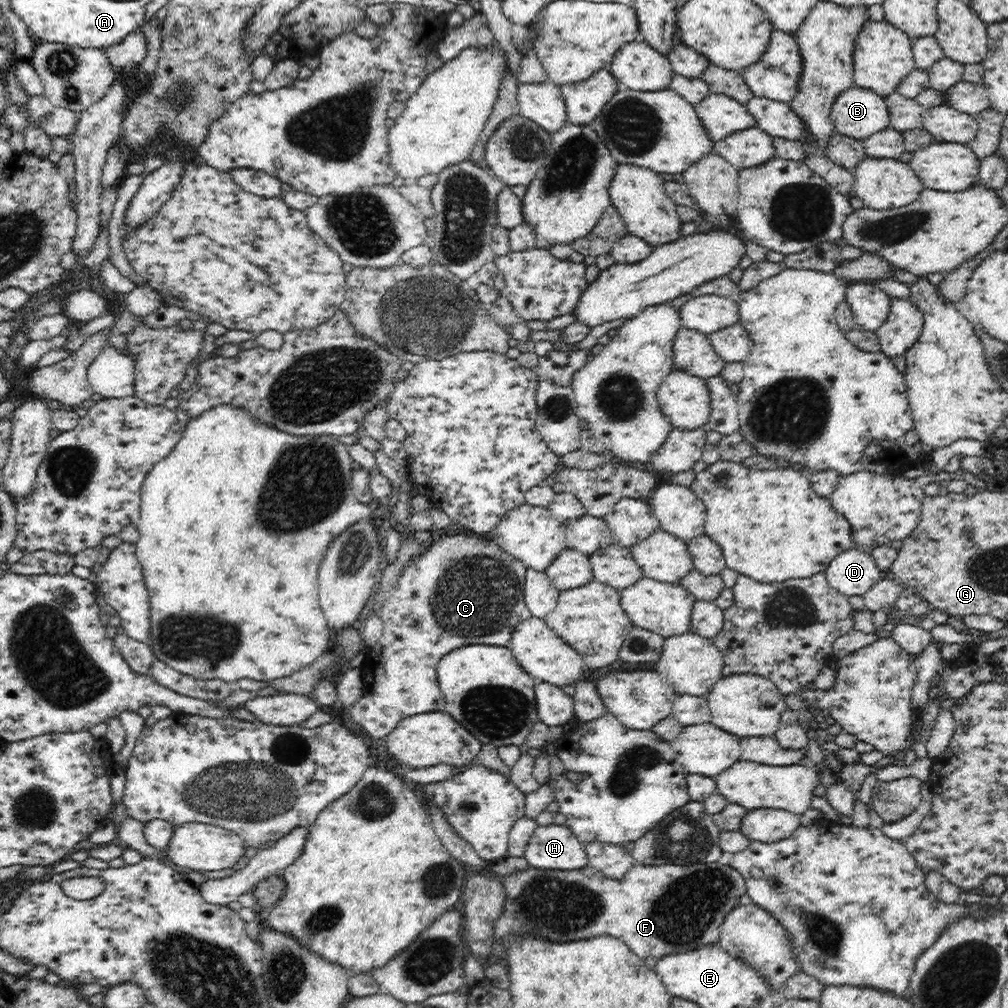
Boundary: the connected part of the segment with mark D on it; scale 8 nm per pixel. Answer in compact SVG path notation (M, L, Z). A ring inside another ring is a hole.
M856 548L838 554L824 573L832 588L848 596L863 596L882 580L875 558Z

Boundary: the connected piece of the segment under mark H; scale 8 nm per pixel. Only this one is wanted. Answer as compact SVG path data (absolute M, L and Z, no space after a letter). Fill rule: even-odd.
M553 823L535 828L524 858L534 869L578 870L589 862L577 836L566 825Z

